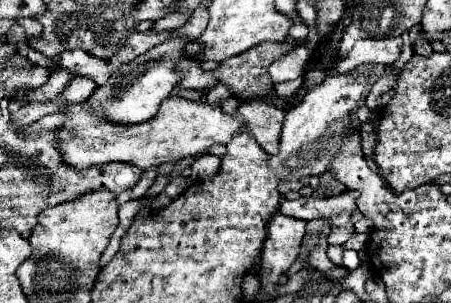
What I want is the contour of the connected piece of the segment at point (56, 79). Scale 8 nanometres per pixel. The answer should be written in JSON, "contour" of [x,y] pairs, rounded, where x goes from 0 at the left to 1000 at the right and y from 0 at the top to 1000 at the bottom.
{"contour":[[[122,228],[100,281],[91,281],[86,294],[64,307],[64,333],[109,333],[109,327],[122,327],[140,300],[149,267],[153,267],[153,241],[144,228]]]}

